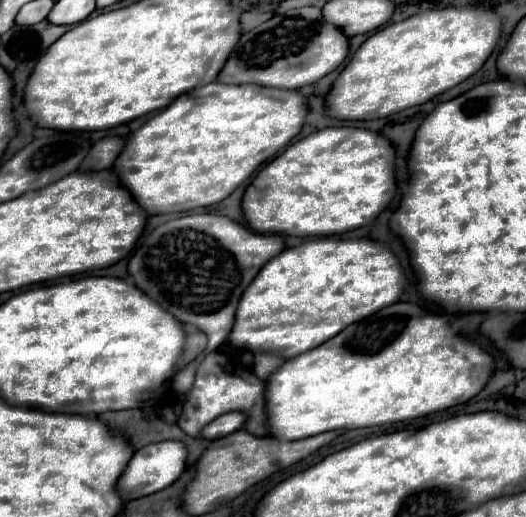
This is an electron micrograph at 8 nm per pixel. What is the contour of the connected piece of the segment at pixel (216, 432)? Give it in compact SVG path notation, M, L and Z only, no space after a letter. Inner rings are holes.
M224 413L206 425L202 435L204 439L220 439L242 427L244 427L244 413Z

